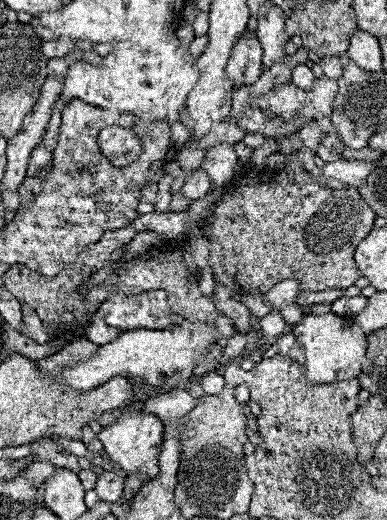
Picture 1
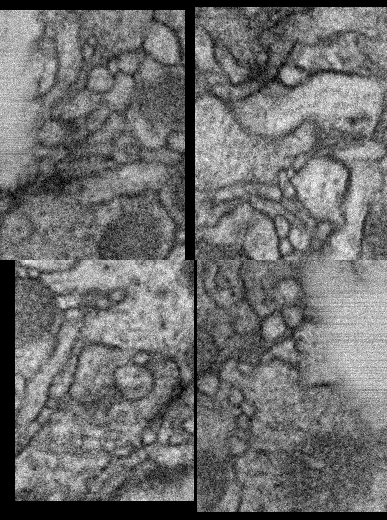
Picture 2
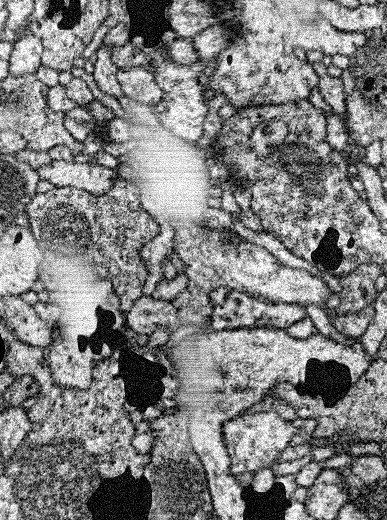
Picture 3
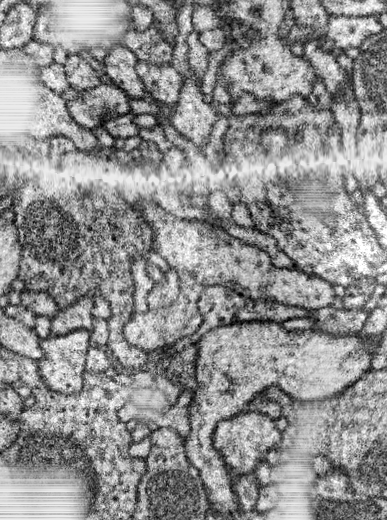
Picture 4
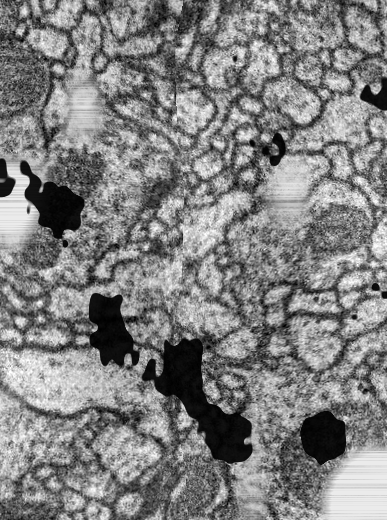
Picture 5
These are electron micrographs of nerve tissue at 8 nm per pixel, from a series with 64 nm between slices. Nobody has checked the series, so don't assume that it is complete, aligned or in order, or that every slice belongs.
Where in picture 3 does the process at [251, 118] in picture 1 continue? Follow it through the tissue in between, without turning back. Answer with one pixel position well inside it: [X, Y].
[118, 131]

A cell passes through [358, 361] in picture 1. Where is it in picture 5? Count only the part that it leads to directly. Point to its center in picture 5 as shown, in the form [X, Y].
[315, 334]

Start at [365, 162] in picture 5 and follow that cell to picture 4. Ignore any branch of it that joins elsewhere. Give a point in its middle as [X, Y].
[39, 151]

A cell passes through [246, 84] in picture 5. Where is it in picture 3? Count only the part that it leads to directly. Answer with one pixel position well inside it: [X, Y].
[104, 72]

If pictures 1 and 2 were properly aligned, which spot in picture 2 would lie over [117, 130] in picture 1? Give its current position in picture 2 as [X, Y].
[131, 368]

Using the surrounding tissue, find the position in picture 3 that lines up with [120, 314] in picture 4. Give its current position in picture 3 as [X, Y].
[127, 302]

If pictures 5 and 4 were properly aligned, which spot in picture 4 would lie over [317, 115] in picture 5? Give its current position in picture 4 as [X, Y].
[74, 115]

